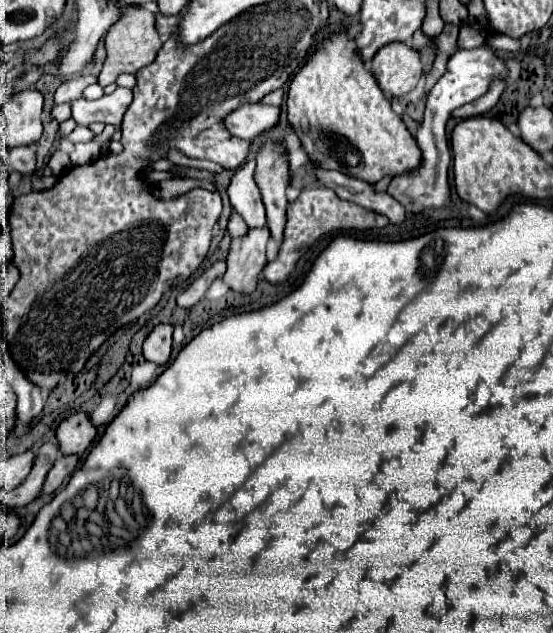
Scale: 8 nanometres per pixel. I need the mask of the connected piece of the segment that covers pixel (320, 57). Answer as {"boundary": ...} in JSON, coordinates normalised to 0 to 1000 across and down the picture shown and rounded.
{"boundary":[[[613,41],[613,47],[609,47],[606,54],[588,57],[588,60],[580,63],[580,73],[577,73],[577,76],[555,92],[555,98],[548,101],[548,107],[530,120],[530,126],[526,126],[526,133],[523,133],[523,148],[519,148],[519,186],[526,186],[526,190],[530,190],[530,186],[544,186],[544,190],[555,193],[555,202],[541,205],[537,212],[541,212],[541,218],[544,218],[548,234],[555,237],[555,243],[562,246],[562,253],[566,253],[573,262],[580,262],[580,265],[595,265],[595,269],[624,272],[624,275],[642,278],[642,281],[653,281],[653,284],[660,284],[660,288],[667,288],[667,291],[685,288],[685,284],[689,284],[693,278],[700,278],[700,275],[718,278],[718,275],[729,275],[732,269],[747,269],[747,265],[754,265],[758,256],[761,256],[761,237],[758,237],[758,231],[750,227],[750,218],[740,212],[740,205],[736,205],[736,199],[729,196],[729,190],[707,174],[703,158],[693,152],[693,145],[689,145],[682,126],[675,123],[675,117],[660,107],[656,92],[653,92],[653,85],[646,82],[642,60],[631,57],[631,54],[624,51],[624,41]]]}

